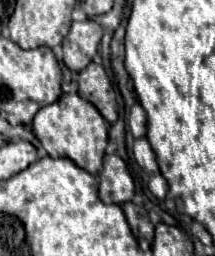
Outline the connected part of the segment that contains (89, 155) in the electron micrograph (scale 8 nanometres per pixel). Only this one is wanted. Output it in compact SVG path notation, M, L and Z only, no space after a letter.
M64 94L58 102L44 106L38 110L32 122L32 130L38 136L40 144L52 158L70 158L76 166L90 174L100 174L102 158L108 146L108 122L100 116L100 112L80 98L78 94Z

